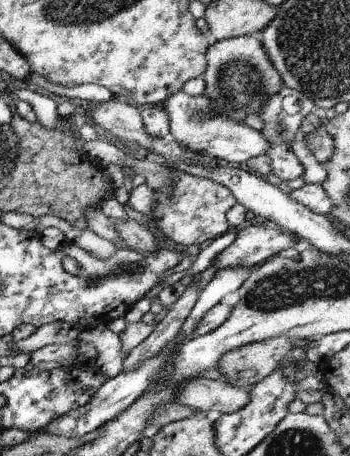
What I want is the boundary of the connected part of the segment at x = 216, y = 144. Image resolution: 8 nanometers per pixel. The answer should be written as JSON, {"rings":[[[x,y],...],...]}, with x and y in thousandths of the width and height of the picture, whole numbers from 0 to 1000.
{"rings":[[[514,195],[500,206],[477,211],[457,228],[483,263],[483,300],[534,329],[591,338],[603,349],[620,346],[660,360],[683,360],[689,366],[697,366],[706,351],[763,338],[769,307],[746,289],[691,268],[657,263],[631,248],[614,250],[609,239],[597,243],[591,211],[580,204],[569,211],[534,211]]]}

